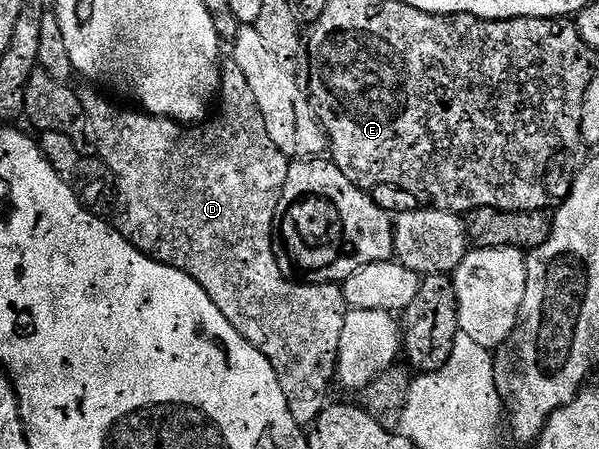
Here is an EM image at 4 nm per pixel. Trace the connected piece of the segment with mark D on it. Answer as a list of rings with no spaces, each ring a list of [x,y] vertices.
[[[232,59],[225,60],[220,66],[220,91],[218,94],[218,108],[215,110],[211,119],[205,120],[203,123],[188,124],[179,121],[171,121],[169,117],[156,117],[153,113],[137,111],[135,108],[123,109],[120,105],[115,105],[112,101],[107,101],[100,93],[94,90],[83,90],[80,93],[80,102],[88,116],[88,124],[90,126],[91,136],[96,136],[95,152],[107,163],[110,171],[116,177],[116,188],[118,190],[118,214],[120,213],[120,221],[118,220],[118,228],[122,236],[135,247],[139,253],[146,254],[150,259],[154,259],[163,265],[174,267],[178,271],[182,271],[186,275],[190,275],[190,279],[194,279],[194,283],[198,283],[198,287],[202,287],[202,291],[206,291],[206,295],[210,295],[210,299],[218,307],[218,311],[222,311],[222,315],[226,315],[226,319],[237,331],[251,343],[258,351],[262,351],[262,355],[266,355],[266,359],[270,359],[270,363],[274,367],[274,371],[278,375],[278,379],[282,383],[282,391],[286,395],[286,403],[290,407],[290,415],[294,415],[294,419],[302,427],[311,426],[316,422],[321,413],[328,408],[330,398],[328,392],[332,389],[332,383],[337,380],[337,361],[339,359],[339,339],[342,334],[343,323],[349,313],[348,304],[344,302],[344,290],[339,284],[329,283],[327,285],[310,285],[301,283],[299,280],[291,279],[287,281],[284,278],[281,262],[276,260],[276,247],[274,244],[274,236],[272,237],[272,229],[277,228],[278,218],[276,212],[280,206],[282,199],[282,191],[286,183],[286,175],[290,164],[289,158],[275,146],[274,140],[270,139],[270,134],[266,131],[266,122],[262,117],[262,112],[258,109],[257,103],[254,101],[254,94],[250,91],[250,86],[246,83],[245,72],[238,67]]]

